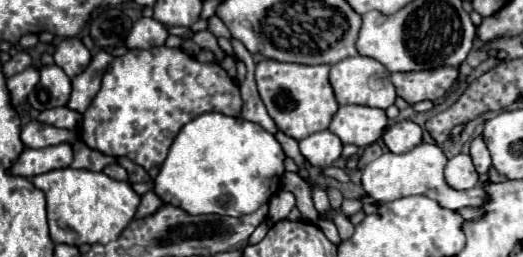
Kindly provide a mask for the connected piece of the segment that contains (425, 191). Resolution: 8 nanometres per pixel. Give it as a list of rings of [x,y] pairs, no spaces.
[[[421,143],[403,155],[385,151],[381,157],[371,161],[363,169],[363,177],[361,177],[363,189],[369,197],[373,197],[379,203],[389,203],[389,201],[395,201],[401,197],[411,197],[411,195],[425,195],[425,197],[435,199],[441,207],[461,209],[461,207],[469,207],[469,205],[485,205],[489,201],[487,193],[479,185],[475,189],[467,189],[467,191],[455,191],[455,189],[447,187],[445,177],[443,177],[445,163],[447,163],[447,157],[441,151],[441,147],[429,145],[429,143]]]

